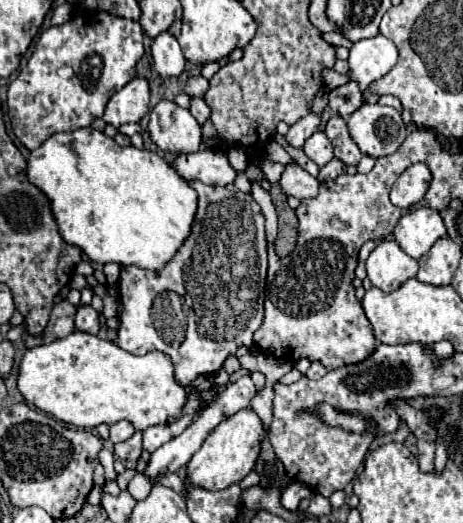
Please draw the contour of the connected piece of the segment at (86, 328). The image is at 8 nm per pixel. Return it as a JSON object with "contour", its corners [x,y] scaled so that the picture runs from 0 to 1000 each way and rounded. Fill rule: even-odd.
{"contour":[[[197,585],[166,589],[162,623],[166,623],[166,631],[175,631],[175,635],[210,639],[210,635],[214,635],[214,600],[210,600],[210,593],[197,589]]]}

